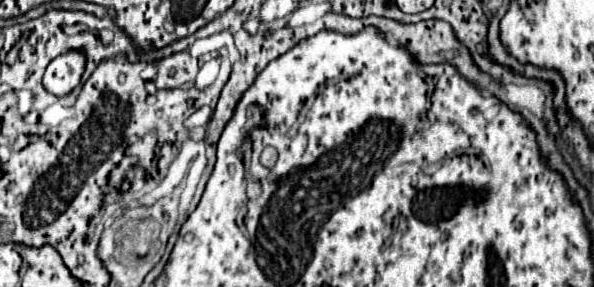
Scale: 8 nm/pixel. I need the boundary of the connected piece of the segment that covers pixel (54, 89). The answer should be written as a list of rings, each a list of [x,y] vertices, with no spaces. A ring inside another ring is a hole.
[[[70,51],[66,55],[52,59],[44,73],[44,87],[58,97],[68,95],[80,83],[84,63],[86,59],[78,51]]]

